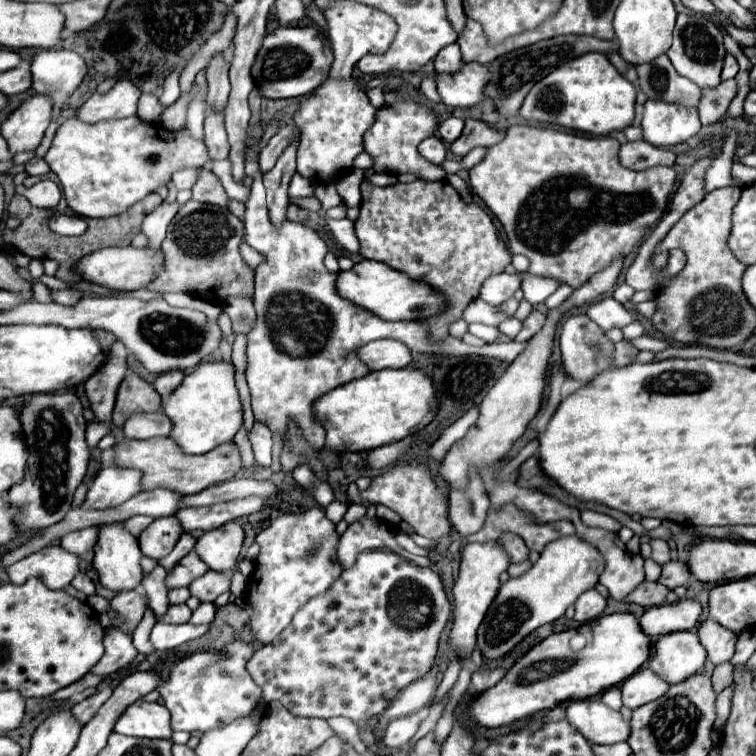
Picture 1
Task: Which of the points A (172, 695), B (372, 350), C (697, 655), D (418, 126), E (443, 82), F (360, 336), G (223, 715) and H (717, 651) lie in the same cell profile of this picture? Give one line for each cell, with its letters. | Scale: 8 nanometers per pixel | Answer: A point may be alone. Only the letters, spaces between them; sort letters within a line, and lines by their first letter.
A G
B
C
D
E
F
H

